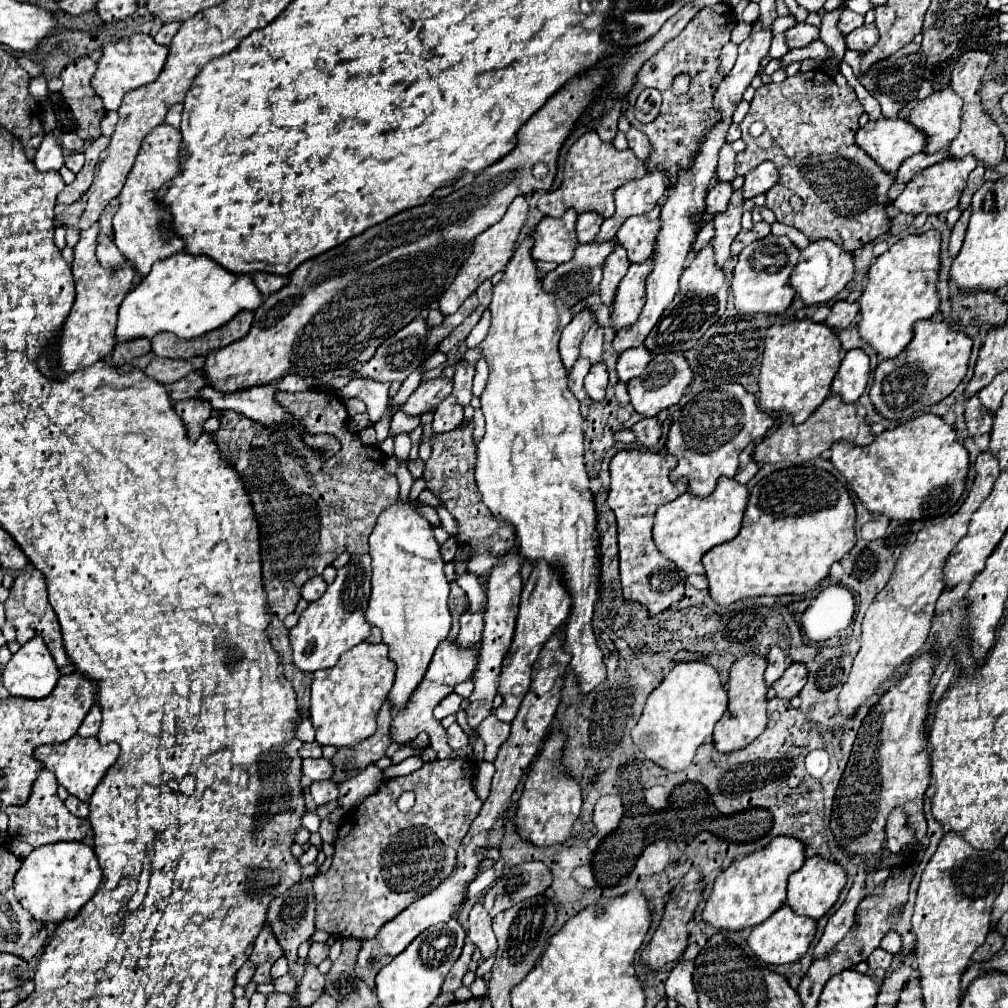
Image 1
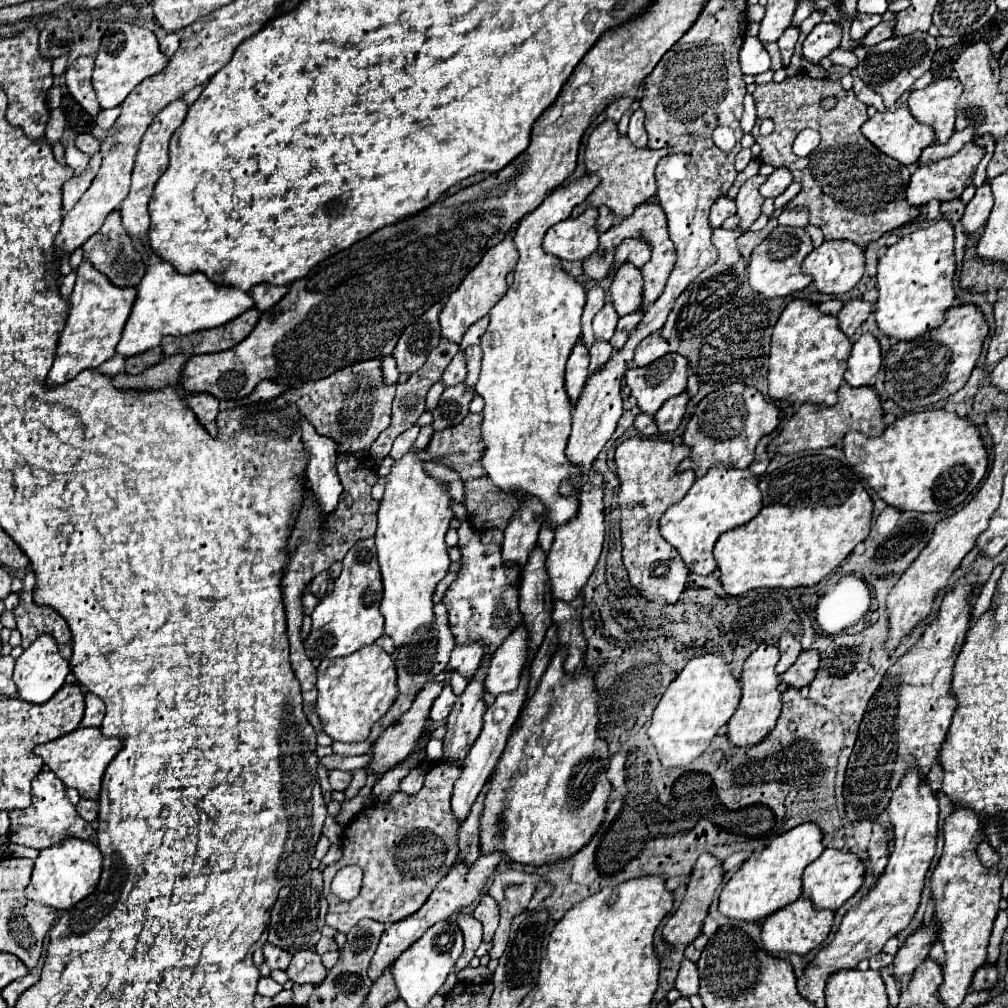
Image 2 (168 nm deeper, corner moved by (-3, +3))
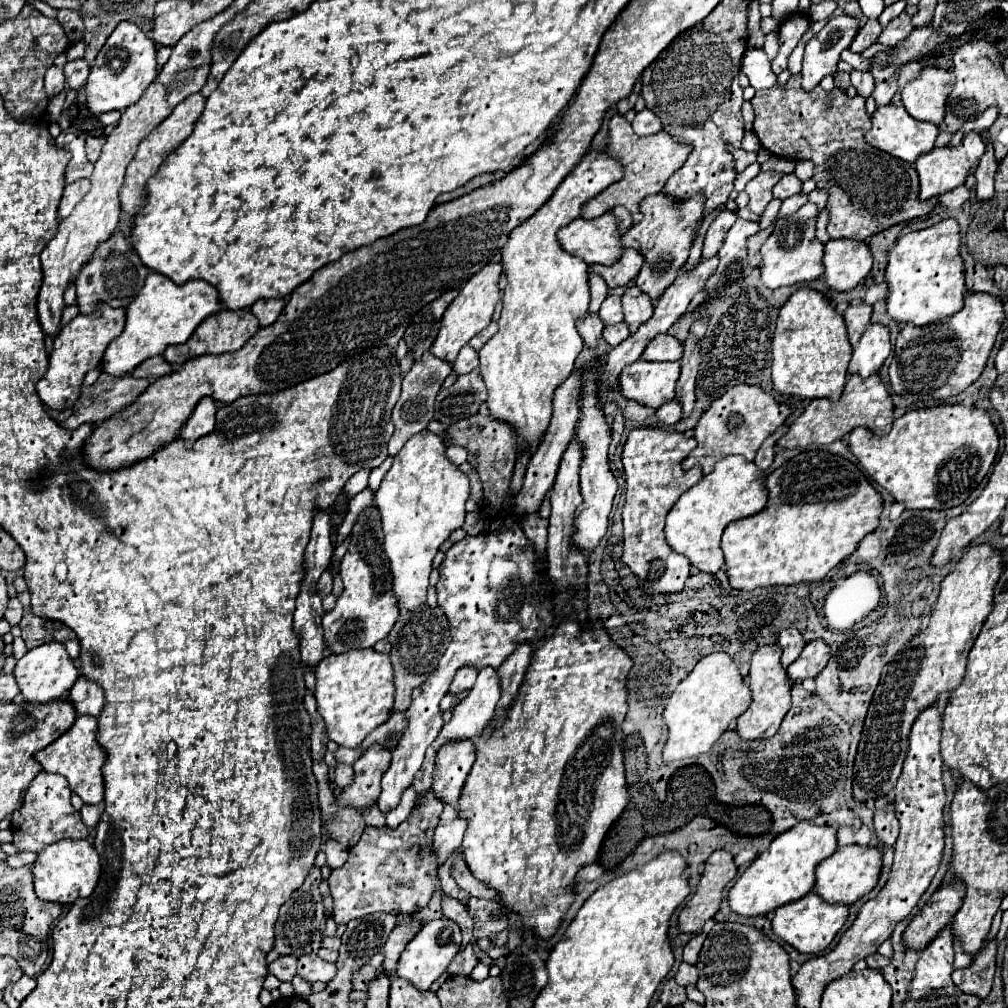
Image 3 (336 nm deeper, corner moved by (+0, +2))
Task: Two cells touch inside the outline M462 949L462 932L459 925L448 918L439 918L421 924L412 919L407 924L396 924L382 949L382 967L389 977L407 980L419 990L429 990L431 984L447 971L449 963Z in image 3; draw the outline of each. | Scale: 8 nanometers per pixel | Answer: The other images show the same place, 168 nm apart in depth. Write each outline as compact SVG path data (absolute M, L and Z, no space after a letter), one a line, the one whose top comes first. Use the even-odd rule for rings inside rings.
M448 918L431 920L415 934L400 954L396 977L407 980L419 990L429 990L431 984L447 971L449 963L462 949L462 932L459 925Z
M414 919L411 922L407 922L407 924L396 924L395 929L389 935L382 949L384 955L382 967L388 972L389 977L396 975L397 961L399 961L401 952L423 926L424 924L421 924L419 920Z

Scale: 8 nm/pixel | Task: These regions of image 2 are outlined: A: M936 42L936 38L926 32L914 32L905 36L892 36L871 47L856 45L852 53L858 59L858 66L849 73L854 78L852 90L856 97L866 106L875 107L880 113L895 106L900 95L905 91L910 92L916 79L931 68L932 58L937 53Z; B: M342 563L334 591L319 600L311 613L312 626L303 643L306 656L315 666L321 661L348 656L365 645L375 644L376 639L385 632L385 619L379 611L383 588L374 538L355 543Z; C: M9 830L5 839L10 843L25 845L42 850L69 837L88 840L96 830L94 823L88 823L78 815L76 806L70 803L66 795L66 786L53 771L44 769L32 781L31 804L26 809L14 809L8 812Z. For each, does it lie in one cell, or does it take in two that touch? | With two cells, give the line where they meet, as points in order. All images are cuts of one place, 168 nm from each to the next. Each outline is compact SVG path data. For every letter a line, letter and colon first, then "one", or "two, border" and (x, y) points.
A: two, border (855, 68), (854, 70), (858, 76), (881, 97), (886, 108)
B: one
C: one

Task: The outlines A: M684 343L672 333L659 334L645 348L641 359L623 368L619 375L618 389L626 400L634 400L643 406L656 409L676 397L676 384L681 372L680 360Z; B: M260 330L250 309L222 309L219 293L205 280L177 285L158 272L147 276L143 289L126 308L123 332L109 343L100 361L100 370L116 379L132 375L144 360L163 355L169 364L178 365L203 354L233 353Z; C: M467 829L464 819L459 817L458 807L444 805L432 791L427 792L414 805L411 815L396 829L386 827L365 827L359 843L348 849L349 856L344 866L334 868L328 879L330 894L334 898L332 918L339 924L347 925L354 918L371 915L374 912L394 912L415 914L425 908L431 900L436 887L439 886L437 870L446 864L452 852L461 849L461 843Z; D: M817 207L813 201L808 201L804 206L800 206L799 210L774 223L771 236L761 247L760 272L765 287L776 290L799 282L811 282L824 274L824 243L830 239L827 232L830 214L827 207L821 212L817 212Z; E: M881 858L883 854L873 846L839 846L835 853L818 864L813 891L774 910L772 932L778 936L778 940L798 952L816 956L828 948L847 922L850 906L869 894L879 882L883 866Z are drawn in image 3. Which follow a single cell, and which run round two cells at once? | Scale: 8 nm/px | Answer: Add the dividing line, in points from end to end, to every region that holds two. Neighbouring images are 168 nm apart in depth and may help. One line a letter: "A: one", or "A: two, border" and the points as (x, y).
A: two, border (641, 359), (660, 361), (679, 361)
B: two, border (222, 309), (205, 317), (182, 344), (171, 344), (162, 354)
C: two, border (444, 805), (431, 836), (431, 847), (435, 856), (435, 865), (438, 868)
D: two, border (819, 212), (815, 222), (815, 234), (823, 243)
E: two, border (813, 891), (829, 903), (842, 902), (849, 906)

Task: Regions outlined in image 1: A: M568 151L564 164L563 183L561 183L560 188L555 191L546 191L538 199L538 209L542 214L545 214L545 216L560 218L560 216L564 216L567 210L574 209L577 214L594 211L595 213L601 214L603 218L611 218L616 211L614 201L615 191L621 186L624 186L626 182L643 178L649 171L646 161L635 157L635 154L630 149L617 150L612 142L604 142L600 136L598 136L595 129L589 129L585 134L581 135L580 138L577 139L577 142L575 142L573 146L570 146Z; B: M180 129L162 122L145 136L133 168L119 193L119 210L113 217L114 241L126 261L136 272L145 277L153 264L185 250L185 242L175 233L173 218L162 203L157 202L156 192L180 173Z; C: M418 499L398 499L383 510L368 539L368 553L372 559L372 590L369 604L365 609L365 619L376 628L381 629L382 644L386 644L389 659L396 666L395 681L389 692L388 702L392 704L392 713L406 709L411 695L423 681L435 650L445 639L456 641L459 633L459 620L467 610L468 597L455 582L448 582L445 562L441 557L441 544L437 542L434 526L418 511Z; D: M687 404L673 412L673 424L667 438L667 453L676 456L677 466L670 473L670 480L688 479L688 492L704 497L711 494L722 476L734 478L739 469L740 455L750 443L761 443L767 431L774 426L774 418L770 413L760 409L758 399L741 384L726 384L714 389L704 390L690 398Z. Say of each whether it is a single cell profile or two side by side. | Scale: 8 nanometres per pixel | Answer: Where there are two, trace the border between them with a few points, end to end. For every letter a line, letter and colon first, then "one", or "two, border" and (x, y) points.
A: one
B: one
C: two, border (450, 582), (447, 607), (451, 622), (446, 635), (447, 638)
D: one

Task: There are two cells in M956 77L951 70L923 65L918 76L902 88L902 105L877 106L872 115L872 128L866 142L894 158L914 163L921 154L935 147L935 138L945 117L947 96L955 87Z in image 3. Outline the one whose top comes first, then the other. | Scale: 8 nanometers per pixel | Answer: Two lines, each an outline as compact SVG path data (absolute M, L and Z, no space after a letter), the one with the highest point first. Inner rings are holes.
M923 65L918 76L902 88L902 106L913 118L940 126L945 117L947 96L955 87L955 82L956 77L951 70Z
M889 103L885 106L877 106L872 115L872 128L866 134L866 142L894 158L914 163L921 154L929 152L935 147L935 138L940 129L941 127L936 126L933 122L924 122L913 118L904 106L894 106Z

